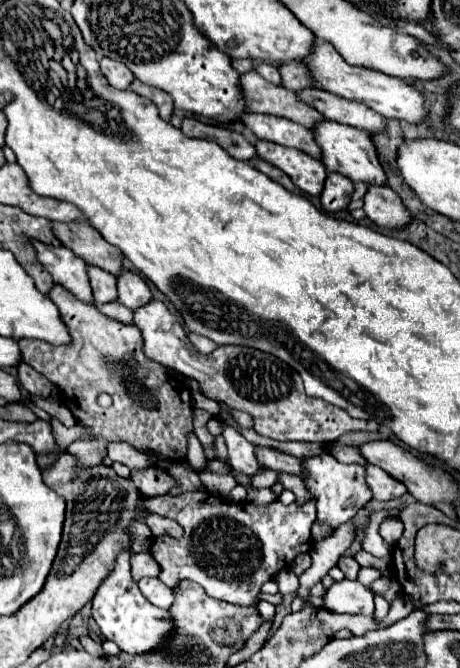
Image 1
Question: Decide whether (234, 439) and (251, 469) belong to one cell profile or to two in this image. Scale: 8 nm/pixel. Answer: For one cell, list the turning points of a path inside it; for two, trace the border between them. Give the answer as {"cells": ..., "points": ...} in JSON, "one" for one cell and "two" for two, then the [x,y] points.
{"cells":"one","points":[[238,460],[250,469]]}

